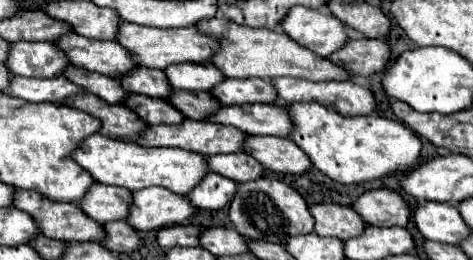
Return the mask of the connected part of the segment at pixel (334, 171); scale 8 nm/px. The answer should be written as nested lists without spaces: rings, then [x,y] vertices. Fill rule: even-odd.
[[[316,102],[290,104],[288,112],[296,124],[292,140],[308,154],[320,172],[340,184],[378,180],[388,174],[406,172],[420,162],[422,142],[402,122],[378,114],[342,116],[334,108],[326,108]]]

